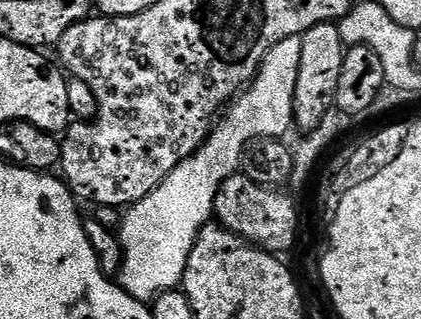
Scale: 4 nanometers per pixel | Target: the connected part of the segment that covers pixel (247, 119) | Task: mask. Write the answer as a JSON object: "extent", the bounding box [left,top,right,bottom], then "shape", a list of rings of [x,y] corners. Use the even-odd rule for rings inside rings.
{"extent":[117,37,302,303],"shape":[[[297,37],[281,40],[281,44],[274,46],[259,66],[251,85],[226,107],[225,113],[216,121],[203,146],[191,158],[185,159],[180,166],[173,168],[173,172],[169,172],[163,183],[153,192],[149,192],[149,196],[136,202],[124,213],[127,215],[123,218],[123,227],[118,227],[117,230],[119,243],[123,246],[121,285],[138,302],[150,303],[160,294],[176,289],[182,283],[189,252],[193,252],[193,244],[204,226],[212,221],[217,192],[221,184],[240,169],[247,145],[261,138],[282,139],[283,133],[289,128],[292,129],[295,121],[295,73],[301,68],[302,43],[302,37]]]}

